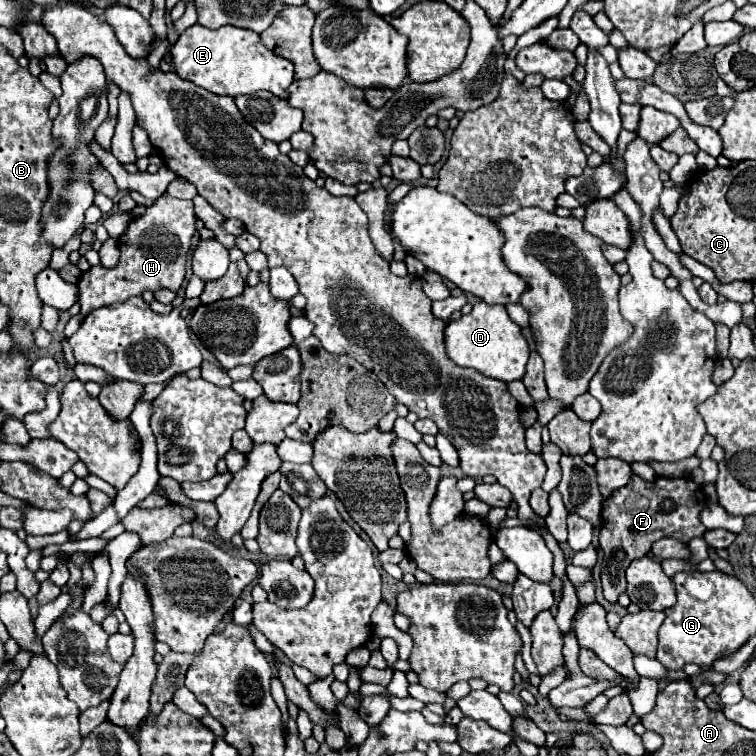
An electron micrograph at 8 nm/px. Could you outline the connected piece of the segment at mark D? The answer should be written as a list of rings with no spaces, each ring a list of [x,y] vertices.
[[[478,301],[468,315],[462,315],[458,321],[448,323],[444,337],[448,357],[456,365],[472,367],[478,373],[500,379],[504,383],[524,377],[530,349],[522,335],[522,329],[508,317],[504,305],[486,305],[484,301]]]

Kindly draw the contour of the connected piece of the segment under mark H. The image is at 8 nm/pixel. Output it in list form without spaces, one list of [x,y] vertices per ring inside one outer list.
[[[168,193],[158,197],[148,211],[134,219],[126,233],[118,239],[120,247],[120,263],[112,269],[106,271],[102,265],[92,267],[88,273],[84,273],[78,281],[78,303],[82,307],[82,315],[92,313],[98,307],[120,303],[128,297],[142,295],[146,289],[148,291],[158,291],[158,289],[170,289],[178,291],[184,273],[186,273],[186,255],[190,251],[190,239],[196,233],[196,215],[194,215],[194,203],[192,201],[182,201],[174,199]]]

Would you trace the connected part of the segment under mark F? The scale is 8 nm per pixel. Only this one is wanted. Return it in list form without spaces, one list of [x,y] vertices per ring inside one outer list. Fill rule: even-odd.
[[[632,475],[632,481],[628,483],[628,487],[622,487],[618,491],[612,493],[612,497],[608,501],[604,501],[602,507],[602,519],[604,525],[600,529],[600,549],[604,551],[604,559],[602,559],[602,593],[604,599],[608,603],[616,603],[618,597],[622,593],[626,593],[626,569],[628,565],[638,559],[644,557],[646,553],[650,553],[650,547],[654,541],[664,539],[664,537],[674,537],[678,541],[688,543],[692,537],[702,537],[706,527],[700,521],[700,511],[704,507],[704,493],[702,487],[696,485],[690,479],[668,479],[668,477],[658,477],[656,481],[644,481],[638,475]]]

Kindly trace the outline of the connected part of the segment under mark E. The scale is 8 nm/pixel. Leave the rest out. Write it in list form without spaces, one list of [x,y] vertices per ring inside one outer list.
[[[198,23],[188,27],[172,47],[172,67],[178,77],[192,81],[210,93],[230,97],[264,89],[286,99],[286,89],[294,81],[294,65],[288,59],[264,47],[260,35],[238,27],[206,29]]]

